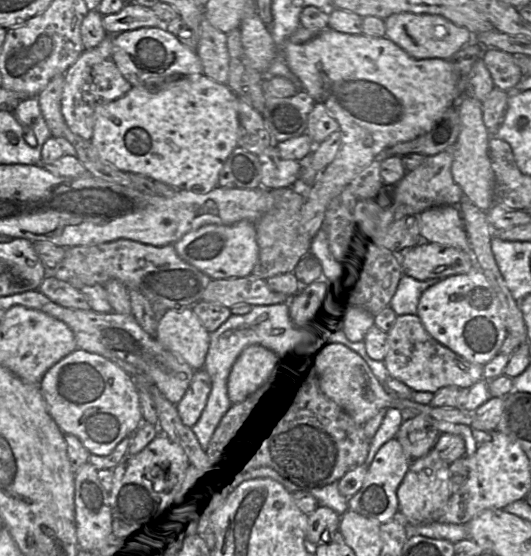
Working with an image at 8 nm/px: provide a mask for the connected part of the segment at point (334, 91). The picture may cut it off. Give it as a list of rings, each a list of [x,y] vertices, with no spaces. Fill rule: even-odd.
[[[302,27],[292,33],[283,45],[283,52],[287,65],[292,73],[294,73],[301,83],[301,87],[306,91],[317,103],[323,104],[330,115],[336,120],[339,125],[339,132],[341,133],[341,146],[338,150],[334,160],[329,163],[324,170],[319,174],[315,183],[306,189],[305,203],[302,208],[302,215],[300,219],[299,232],[307,236],[310,240],[323,227],[325,212],[329,203],[333,199],[338,199],[342,190],[366,167],[376,162],[380,158],[386,148],[392,147],[400,142],[407,142],[414,140],[424,135],[431,129],[446,113],[450,112],[457,103],[456,86],[454,81],[454,74],[450,64],[447,60],[441,58],[422,58],[417,59],[411,57],[398,45],[384,37],[371,37],[364,34],[348,34],[335,31],[329,27],[321,29],[310,29]]]

